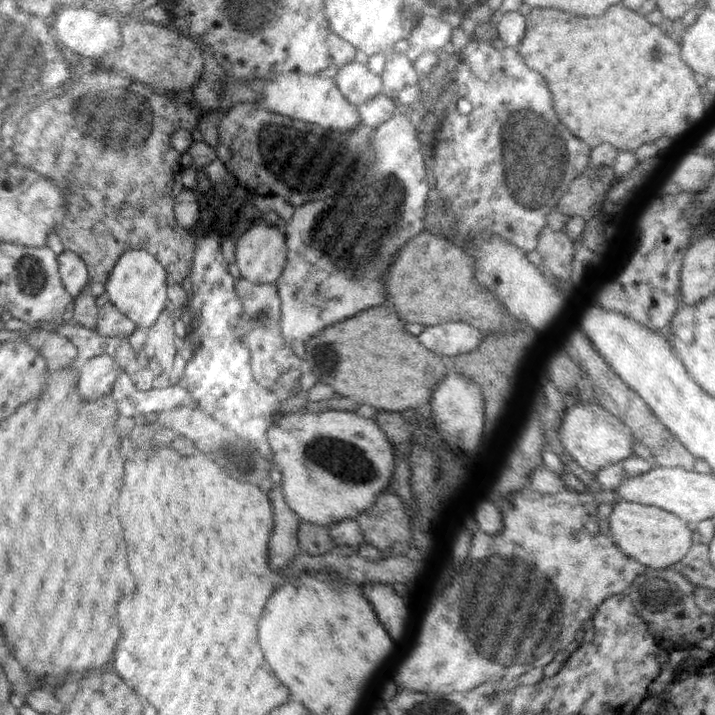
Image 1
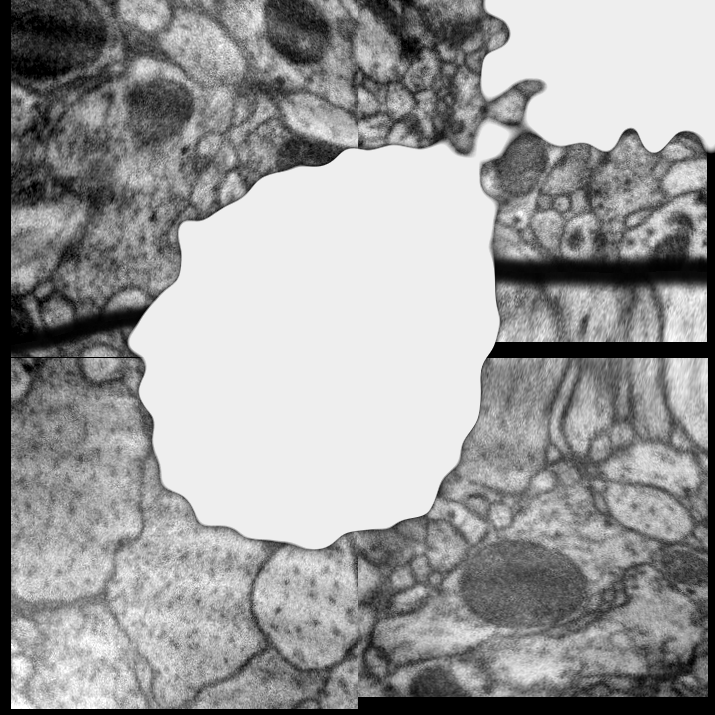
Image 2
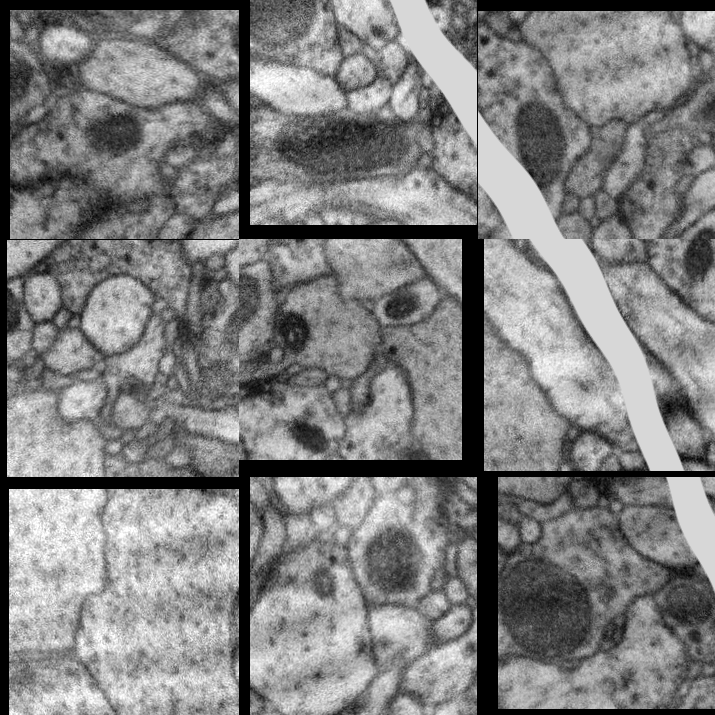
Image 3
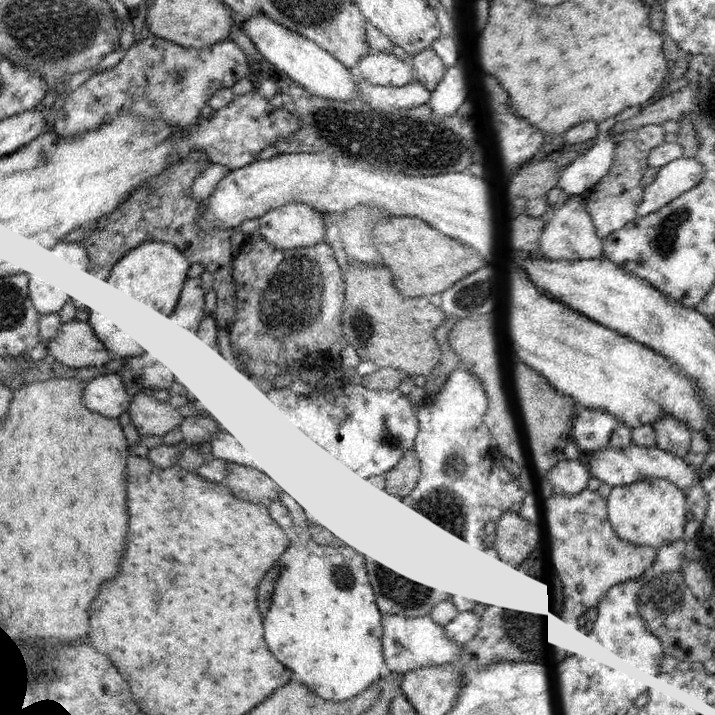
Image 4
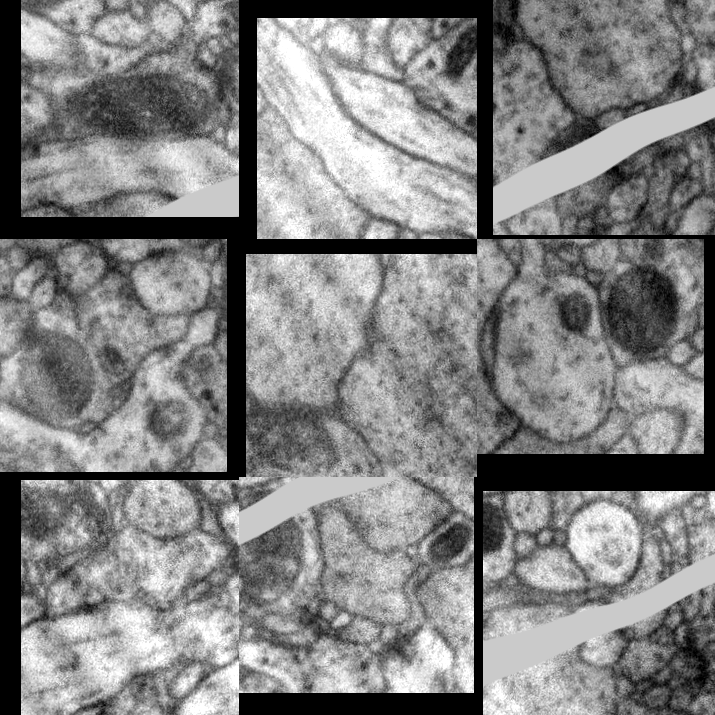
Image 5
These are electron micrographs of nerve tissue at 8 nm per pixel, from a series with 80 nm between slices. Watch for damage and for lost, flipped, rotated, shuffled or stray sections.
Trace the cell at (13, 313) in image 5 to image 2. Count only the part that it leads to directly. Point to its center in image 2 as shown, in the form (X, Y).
(444, 549)

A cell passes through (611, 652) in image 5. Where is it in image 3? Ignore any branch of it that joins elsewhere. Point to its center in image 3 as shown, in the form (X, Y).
(80, 401)

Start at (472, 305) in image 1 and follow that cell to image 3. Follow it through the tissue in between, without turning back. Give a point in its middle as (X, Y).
(371, 264)

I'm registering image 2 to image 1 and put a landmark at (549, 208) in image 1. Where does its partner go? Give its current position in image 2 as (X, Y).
(536, 192)

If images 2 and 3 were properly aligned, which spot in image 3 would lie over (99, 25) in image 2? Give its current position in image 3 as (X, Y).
(23, 67)

